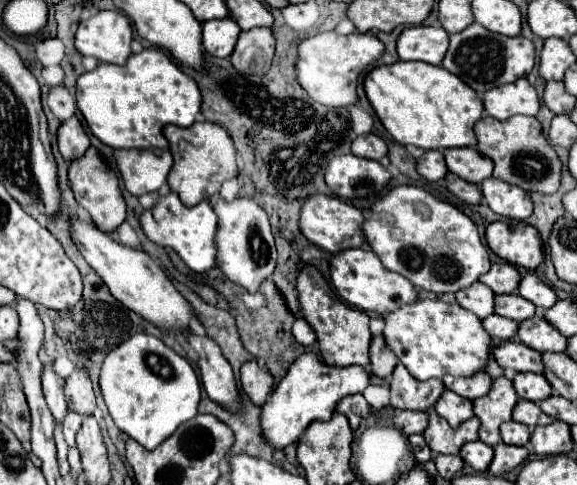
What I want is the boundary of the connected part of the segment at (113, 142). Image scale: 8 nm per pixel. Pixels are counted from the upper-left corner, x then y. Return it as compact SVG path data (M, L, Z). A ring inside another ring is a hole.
M158 48L132 54L124 66L100 62L76 82L78 110L92 134L110 148L168 148L162 128L166 124L192 126L200 100L198 84Z

